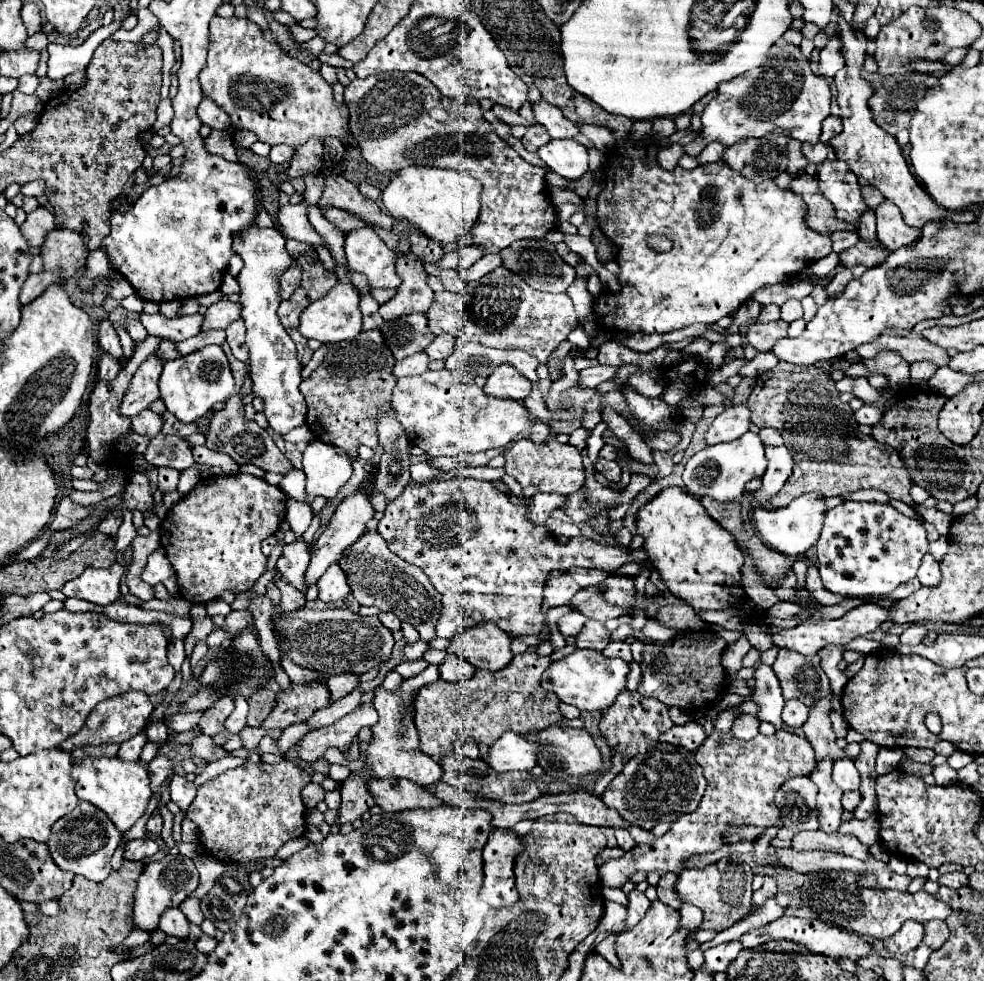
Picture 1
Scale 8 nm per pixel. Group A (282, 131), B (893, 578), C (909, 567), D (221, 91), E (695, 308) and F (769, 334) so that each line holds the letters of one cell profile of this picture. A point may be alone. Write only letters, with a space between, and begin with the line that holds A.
A D
B C
E
F

